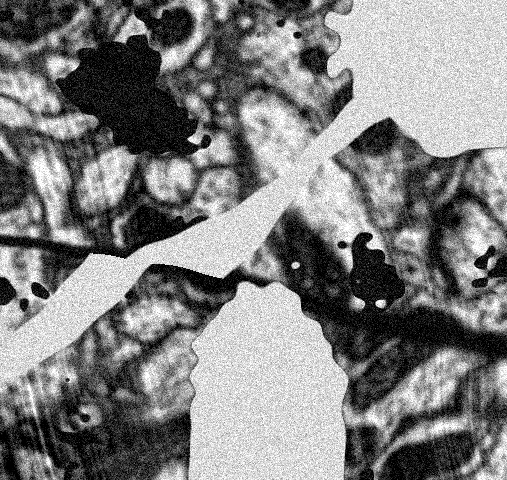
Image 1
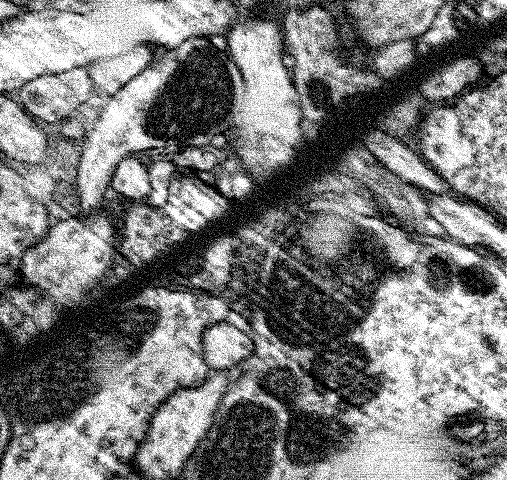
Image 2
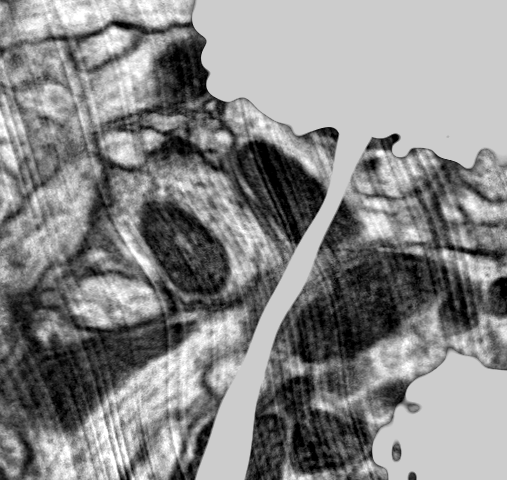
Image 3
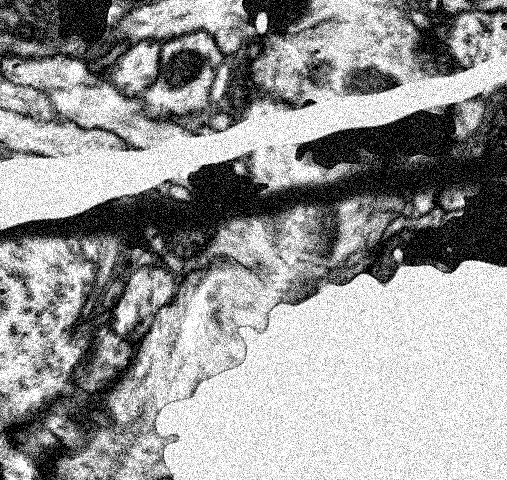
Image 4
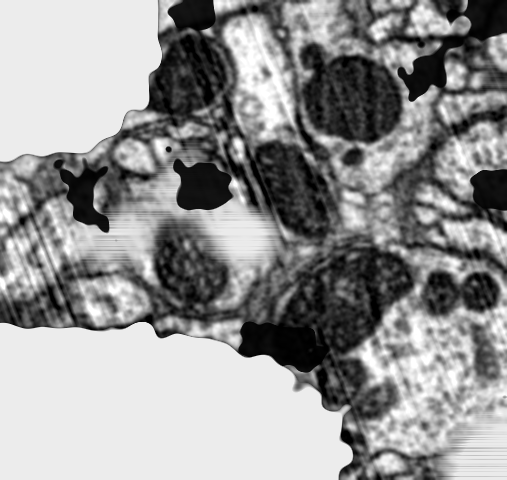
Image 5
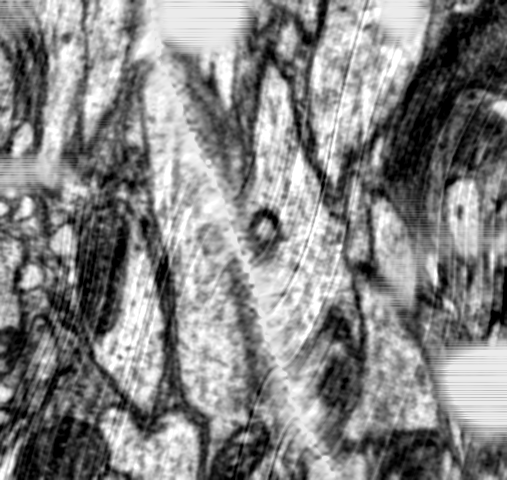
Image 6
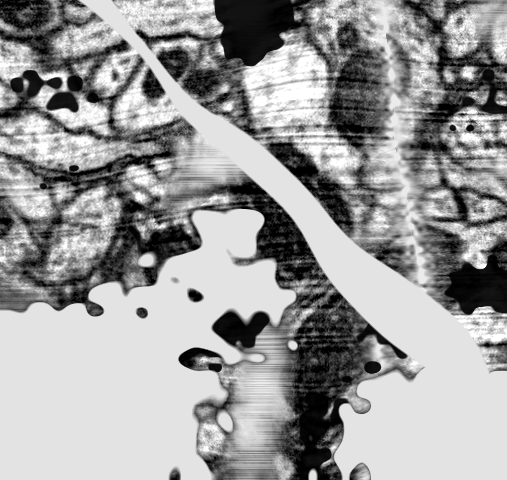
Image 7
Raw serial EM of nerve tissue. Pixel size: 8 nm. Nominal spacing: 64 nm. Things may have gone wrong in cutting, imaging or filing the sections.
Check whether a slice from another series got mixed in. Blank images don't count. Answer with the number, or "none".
6

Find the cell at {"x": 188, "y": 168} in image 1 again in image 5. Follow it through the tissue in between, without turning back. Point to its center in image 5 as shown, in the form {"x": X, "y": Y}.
{"x": 133, "y": 155}

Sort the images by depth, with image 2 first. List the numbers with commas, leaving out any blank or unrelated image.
2, 5, 3, 7, 4, 1

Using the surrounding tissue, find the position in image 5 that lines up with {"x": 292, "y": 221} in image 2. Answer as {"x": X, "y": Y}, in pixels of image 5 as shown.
{"x": 322, "y": 257}

